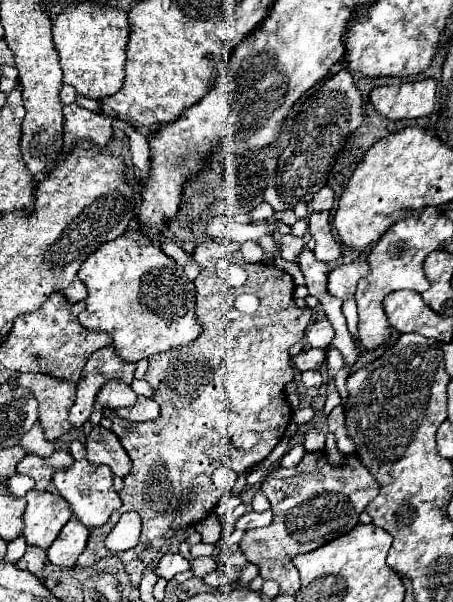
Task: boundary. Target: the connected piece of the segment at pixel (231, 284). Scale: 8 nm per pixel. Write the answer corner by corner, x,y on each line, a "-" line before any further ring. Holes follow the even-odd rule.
216,240
198,244
198,246
196,246
196,252
194,252
194,260
196,260
196,262
200,264
200,268
202,268
200,276
194,280
194,284
196,284
196,306
200,308
198,320
202,322
202,334
200,334
194,342
190,342
188,346
178,346
176,350
166,350
164,354
156,354
156,356
148,358
150,366
148,366
144,379
149,384
152,384
152,388
154,388
154,396
152,396
152,398
160,404
160,418
158,418
158,420
154,420
154,422
124,422
114,410
106,410
106,416
114,420
112,432
118,434
118,438
120,438
124,450
128,452
128,456
130,456
130,460
132,460
132,470
130,470
128,476
124,476
124,490
120,492
120,500
122,500
120,510
116,510
104,526
90,530
88,546
86,546
86,550
80,554
78,564
76,564
76,568
86,568
86,566
98,562
98,560
104,558
104,556
112,556
114,552
110,552
110,550
104,546
106,536
110,534
110,530
116,526
118,518
120,518
124,512
138,512
140,518
142,518
142,536
140,536
138,546
132,548
132,550
126,550
126,552
118,552
118,554
116,554
116,556
124,562
132,586
138,586
138,584
140,584
140,576
142,576
142,572
144,572
146,568
154,568
154,566
158,564
158,558
162,556
162,550
164,550
166,542
176,534
178,528
192,526
192,524
200,522
202,518
206,518
206,516
216,508
216,500
218,500
218,498
222,498
222,496
240,496
240,492
242,492
242,488
244,488
244,484
246,484
246,470
252,468
254,464
262,462
262,460
274,450
274,446
280,442
280,438
284,436
284,432
286,432
286,428
288,428
288,424
290,424
290,418
292,418
292,408
290,408
290,404
288,404
288,400
286,400
286,394
284,394
286,382
290,382
290,380
294,378
294,368
292,368
290,352
288,352
288,350
290,350
292,344
296,344
296,342
302,340
302,336
304,336
304,332
306,332
306,326
308,326
308,322
310,322
310,316
312,316
312,310
310,310
310,308
298,308
298,306
294,304
294,280
292,280
290,274
286,274
284,270
280,270
280,268
276,268
276,266
270,266
270,264
248,264
248,262
242,260
242,254
240,254
240,252
232,252
232,254
230,254
230,246
220,246
-
210,444
228,444
228,448
230,448
228,466
238,472
238,482
234,484
232,490
220,490
220,488
216,488
214,482
212,482
212,474
216,472
218,462
212,460
212,458
208,458
208,456
204,456
204,450
206,450

